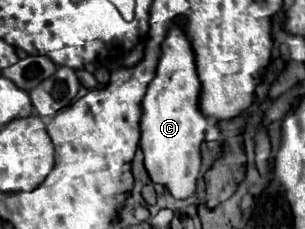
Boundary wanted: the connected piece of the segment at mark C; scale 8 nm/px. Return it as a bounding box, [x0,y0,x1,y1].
[140,25,208,199]

